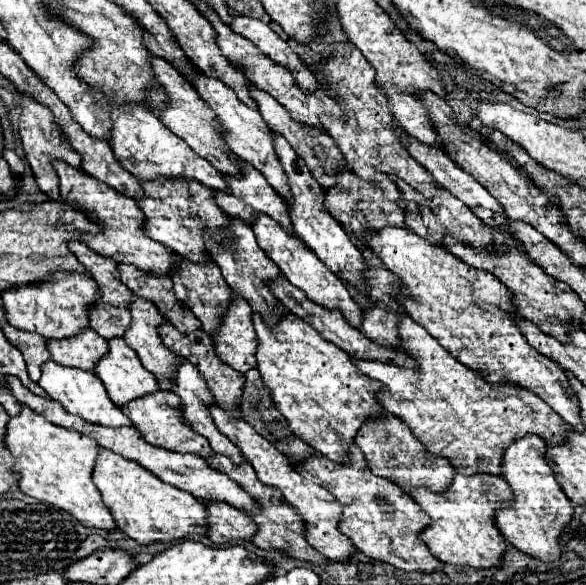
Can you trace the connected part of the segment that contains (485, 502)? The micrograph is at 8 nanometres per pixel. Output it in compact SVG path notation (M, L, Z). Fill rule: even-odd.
M456 471L450 491L432 493L424 489L416 489L412 497L432 519L432 527L424 529L420 533L420 539L428 545L430 553L438 561L450 563L458 569L462 567L492 569L502 563L508 545L500 529L496 527L496 513L500 509L510 507L512 503L512 489L504 479L484 473L466 477Z

